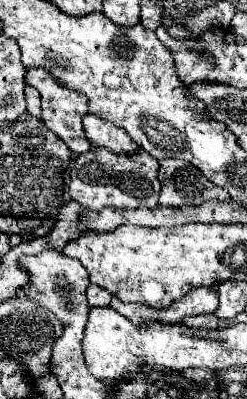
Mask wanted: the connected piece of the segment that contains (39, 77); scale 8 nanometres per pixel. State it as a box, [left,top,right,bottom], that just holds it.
[25,67,91,153]

